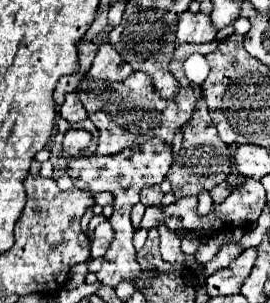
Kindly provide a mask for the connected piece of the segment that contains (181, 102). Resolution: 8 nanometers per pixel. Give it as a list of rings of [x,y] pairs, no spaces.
[[[211,41],[211,43],[183,43],[177,45],[173,59],[169,63],[171,73],[175,75],[175,79],[181,83],[181,91],[179,97],[171,99],[171,101],[163,101],[155,89],[151,89],[151,79],[145,73],[133,73],[131,77],[127,77],[123,83],[115,83],[115,85],[103,85],[101,81],[91,81],[91,79],[81,79],[79,87],[77,87],[77,95],[81,99],[81,103],[85,105],[89,119],[95,123],[95,127],[99,129],[99,147],[97,153],[99,155],[117,155],[121,153],[125,147],[133,147],[133,145],[143,145],[147,141],[151,141],[153,137],[159,137],[163,143],[171,145],[175,133],[191,119],[191,113],[197,105],[197,97],[195,91],[191,87],[191,83],[185,77],[183,71],[183,61],[191,55],[191,53],[211,53],[215,51],[219,45],[219,41]]]

